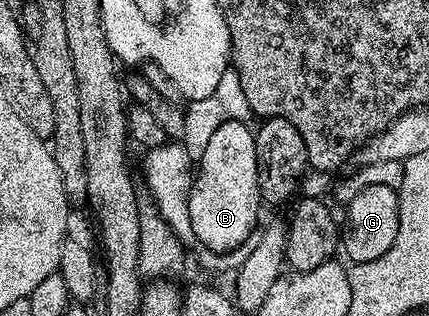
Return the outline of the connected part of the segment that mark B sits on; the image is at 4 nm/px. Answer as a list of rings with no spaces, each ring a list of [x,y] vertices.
[[[242,120],[225,121],[219,126],[209,139],[204,156],[197,162],[197,171],[191,182],[189,222],[193,226],[195,240],[203,243],[213,254],[232,252],[234,248],[240,248],[244,242],[252,239],[256,231],[255,223],[259,220],[261,201],[257,182],[257,146],[255,145],[255,132],[247,129],[247,126]]]

